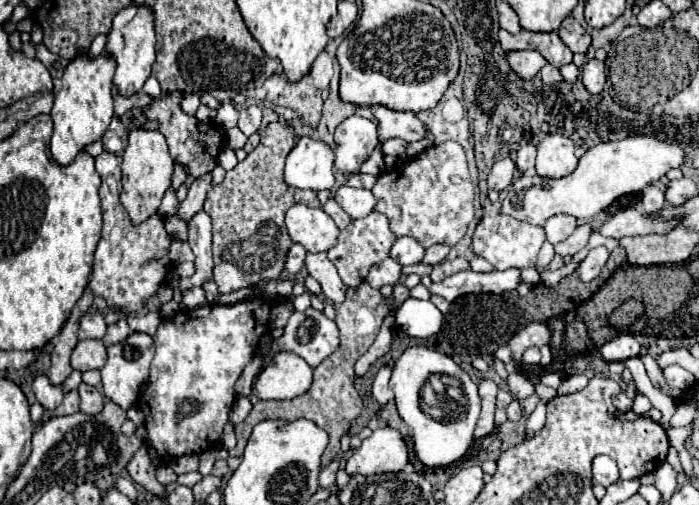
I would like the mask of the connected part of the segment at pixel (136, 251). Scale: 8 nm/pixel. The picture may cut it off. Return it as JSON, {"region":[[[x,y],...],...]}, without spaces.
{"region":[[[106,150],[96,158],[96,172],[102,178],[100,200],[104,228],[94,254],[94,268],[88,288],[94,292],[94,296],[102,296],[108,304],[114,304],[114,308],[118,308],[122,314],[132,314],[140,310],[140,304],[146,306],[146,300],[168,282],[174,266],[168,254],[170,234],[164,230],[164,218],[154,214],[144,220],[144,224],[132,224],[128,212],[120,204],[120,164],[122,158]]]}

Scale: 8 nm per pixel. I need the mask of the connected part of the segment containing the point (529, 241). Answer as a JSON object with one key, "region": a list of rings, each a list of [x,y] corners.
{"region":[[[498,214],[498,216],[484,216],[472,236],[472,252],[476,256],[482,256],[488,260],[496,270],[508,270],[508,268],[528,268],[536,266],[536,256],[540,252],[540,246],[544,244],[544,228],[514,220],[510,216]]]}

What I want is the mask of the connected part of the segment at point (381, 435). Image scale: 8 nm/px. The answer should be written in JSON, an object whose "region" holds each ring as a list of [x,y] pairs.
{"region":[[[384,426],[372,432],[370,438],[362,440],[362,446],[346,462],[348,476],[370,476],[400,472],[408,462],[408,450],[398,430]]]}

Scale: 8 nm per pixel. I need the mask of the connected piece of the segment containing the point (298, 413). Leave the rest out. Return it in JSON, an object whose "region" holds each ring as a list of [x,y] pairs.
{"region":[[[362,282],[356,288],[348,288],[346,300],[336,306],[336,318],[334,318],[334,322],[340,330],[340,346],[332,356],[328,356],[326,360],[322,360],[314,368],[314,382],[312,382],[310,390],[304,392],[304,396],[296,396],[290,400],[260,400],[258,404],[254,404],[248,418],[236,426],[238,444],[234,450],[230,450],[230,456],[242,456],[244,446],[250,438],[250,432],[260,420],[266,420],[266,418],[286,418],[286,420],[308,418],[308,420],[316,422],[320,428],[324,428],[330,436],[330,442],[322,454],[322,468],[328,466],[340,452],[340,438],[348,432],[352,420],[356,420],[362,412],[362,398],[354,388],[354,362],[370,348],[374,338],[378,336],[380,324],[382,324],[388,310],[390,308],[384,304],[380,290],[372,288],[370,284]]]}

